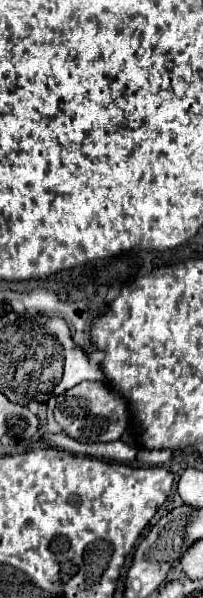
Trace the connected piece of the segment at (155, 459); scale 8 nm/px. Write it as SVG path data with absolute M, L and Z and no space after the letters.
M138 449L138 455L136 457L138 457L138 461L142 461L146 465L163 465L172 458L172 451L169 449Z

